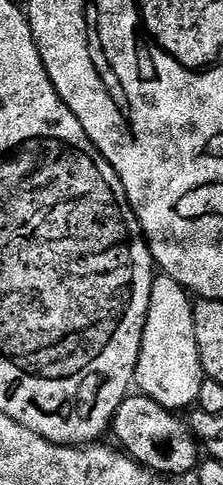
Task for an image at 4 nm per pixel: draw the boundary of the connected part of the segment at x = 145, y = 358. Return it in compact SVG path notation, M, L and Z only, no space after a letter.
M161 274L154 279L135 384L140 395L170 410L192 409L207 379L199 358L199 346L195 342L193 306L190 293L175 282L175 278Z

